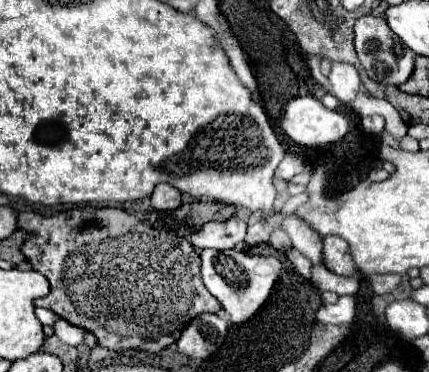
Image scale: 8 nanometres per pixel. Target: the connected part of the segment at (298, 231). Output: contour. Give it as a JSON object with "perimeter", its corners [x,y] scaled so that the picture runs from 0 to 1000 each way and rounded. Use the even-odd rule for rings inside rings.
{"perimeter":[[[676,581],[662,597],[657,613],[671,624],[681,661],[690,672],[699,672],[709,688],[718,688],[732,710],[746,710],[746,699],[751,699],[751,645],[741,640],[741,629],[732,629],[732,618],[723,618],[713,608],[713,597]]]}

